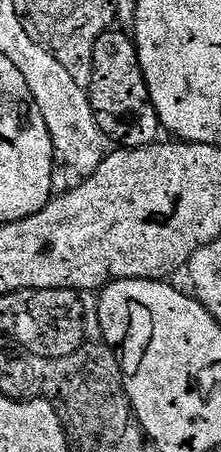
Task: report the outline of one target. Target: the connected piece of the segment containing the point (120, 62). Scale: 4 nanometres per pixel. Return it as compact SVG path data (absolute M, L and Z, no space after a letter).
M109 28L106 33L94 44L92 53L92 79L88 85L88 99L92 105L92 111L96 114L98 128L104 134L109 143L126 150L137 150L143 146L153 145L161 137L162 127L160 118L156 115L156 109L152 107L152 101L146 88L146 80L142 76L140 61L136 55L136 43L128 38L117 28Z

